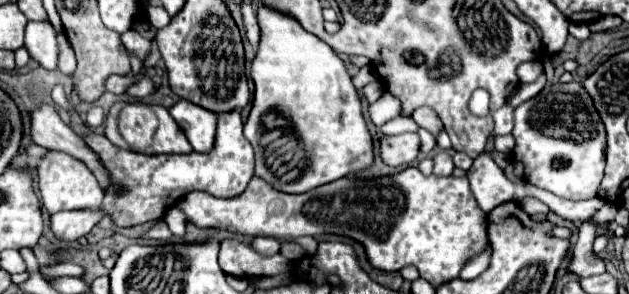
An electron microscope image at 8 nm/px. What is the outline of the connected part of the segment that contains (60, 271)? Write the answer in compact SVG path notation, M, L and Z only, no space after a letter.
M62 262L62 264L54 264L54 266L42 266L40 274L42 276L80 276L82 268L72 262Z

